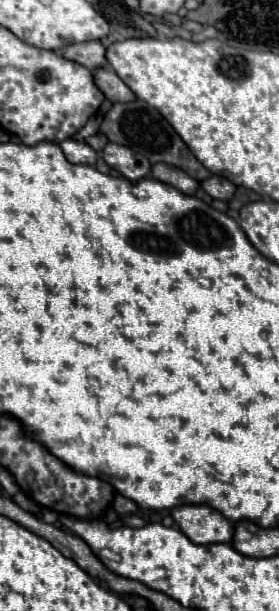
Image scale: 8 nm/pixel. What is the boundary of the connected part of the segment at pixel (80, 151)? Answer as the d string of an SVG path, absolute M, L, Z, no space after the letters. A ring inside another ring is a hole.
M67 139L63 143L59 143L59 147L63 149L67 161L71 163L85 163L85 165L95 165L97 161L97 153L91 149L91 145L87 145L85 141L75 141L75 139Z

